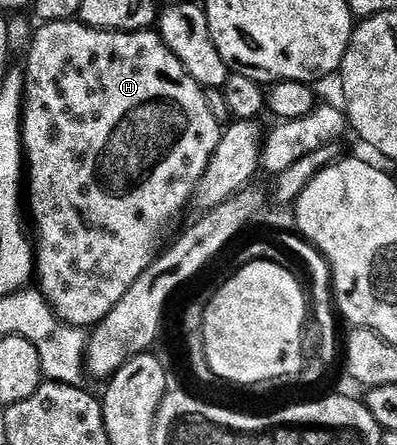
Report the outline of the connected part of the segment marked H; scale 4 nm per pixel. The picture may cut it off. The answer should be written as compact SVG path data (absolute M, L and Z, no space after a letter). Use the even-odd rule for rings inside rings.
M81 20L44 22L33 31L28 43L28 49L25 53L26 52L26 66L24 65L26 96L22 107L22 149L24 151L24 166L28 171L28 198L30 194L30 206L34 209L34 226L38 229L38 238L36 234L36 282L42 291L42 295L48 300L48 304L52 309L54 309L54 315L60 320L64 320L69 326L93 328L104 320L104 316L108 316L108 312L112 312L112 308L116 308L116 304L124 296L124 292L128 292L128 288L132 288L132 284L136 284L136 280L140 275L142 275L144 271L154 263L154 259L158 257L164 246L162 237L165 236L166 229L181 216L182 209L184 209L186 205L191 205L198 181L204 176L205 170L208 168L209 160L213 153L216 152L217 145L221 142L224 126L223 123L218 123L218 118L214 115L214 110L210 107L209 100L206 99L207 91L196 80L192 80L192 76L186 71L184 64L180 64L180 60L172 52L172 48L168 48L168 44L164 44L162 35L158 33L157 29L97 30L95 26L88 26Z

